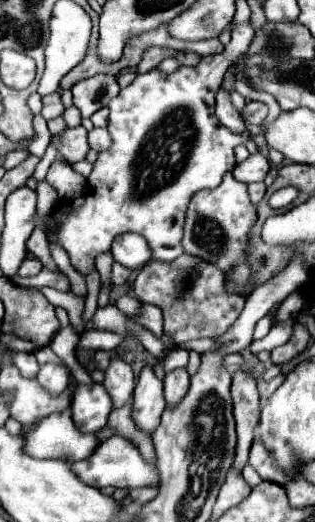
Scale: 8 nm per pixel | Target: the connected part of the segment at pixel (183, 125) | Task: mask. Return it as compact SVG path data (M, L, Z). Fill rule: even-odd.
M247 21L241 25L233 25L231 33L233 39L223 53L203 57L197 67L181 67L173 73L153 69L149 73L137 75L129 87L121 89L119 95L109 101L111 115L107 129L111 133L113 143L107 151L99 153L97 161L93 163L91 179L87 177L85 203L71 213L57 211L49 215L45 223L45 229L49 231L53 241L69 253L71 265L79 273L89 275L95 269L95 257L99 253L110 251L113 239L127 231L139 233L149 241L153 259L173 261L183 253L183 221L191 197L202 189L217 187L225 175L225 169L233 169L237 163L233 153L235 147L245 145L251 137L247 129L243 133L231 133L215 117L215 93L221 87L223 75L227 73L231 61L235 61L247 51L255 31L251 27L251 21Z

